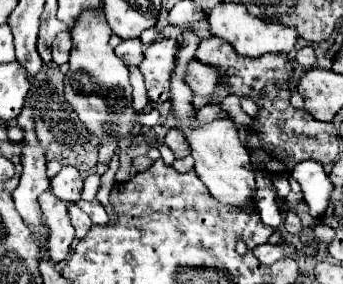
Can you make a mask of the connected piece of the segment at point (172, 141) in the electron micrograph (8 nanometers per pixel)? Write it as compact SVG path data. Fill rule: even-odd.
M171 128L169 132L167 132L165 144L173 150L173 154L175 154L177 158L183 158L183 156L190 155L190 148L185 136L180 130L177 130L177 128Z

